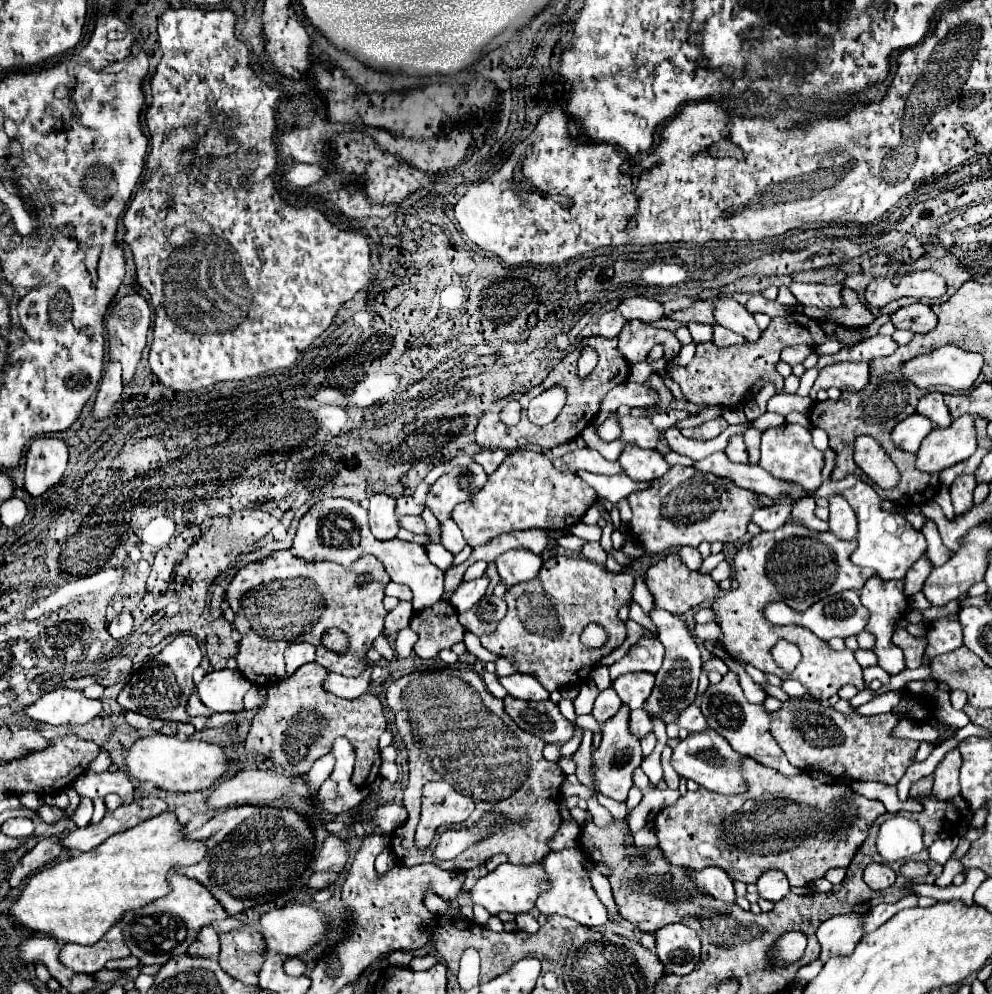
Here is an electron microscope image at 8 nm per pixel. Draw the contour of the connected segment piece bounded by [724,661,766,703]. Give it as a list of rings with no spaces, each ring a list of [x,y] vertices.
[[[724,661],[726,665],[728,665],[729,669],[732,671],[736,671],[738,673],[738,679],[740,679],[740,685],[742,685],[742,691],[744,691],[744,695],[746,695],[746,699],[750,701],[750,703],[762,703],[764,699],[766,699],[766,693],[750,679],[750,675],[740,667],[740,665],[736,665],[733,661]]]

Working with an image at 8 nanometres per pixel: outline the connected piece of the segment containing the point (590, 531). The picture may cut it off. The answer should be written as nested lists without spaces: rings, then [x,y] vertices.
[[[576,523],[570,531],[576,537],[586,539],[586,541],[600,541],[600,535],[602,535],[602,529],[598,525],[584,525],[584,523]]]

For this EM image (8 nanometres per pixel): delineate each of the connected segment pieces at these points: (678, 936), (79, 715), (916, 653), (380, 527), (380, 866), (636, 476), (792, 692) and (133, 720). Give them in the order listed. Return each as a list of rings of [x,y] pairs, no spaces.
[[[670,923],[656,931],[656,955],[672,975],[688,975],[700,961],[700,939],[684,923]]]
[[[62,687],[40,697],[26,709],[26,715],[50,725],[84,725],[96,715],[102,715],[102,703],[84,697],[82,691]]]
[[[896,629],[892,635],[892,643],[896,643],[904,651],[908,667],[922,665],[922,655],[924,655],[924,647],[926,647],[924,637],[912,637],[906,629]]]
[[[384,493],[370,497],[368,517],[370,517],[370,531],[376,539],[394,539],[398,533],[398,519],[396,519],[396,501]]]
[[[384,849],[378,857],[376,857],[376,871],[378,873],[386,873],[386,871],[390,871],[394,865],[396,865],[396,855],[392,855],[392,851],[390,849]]]
[[[624,447],[618,461],[632,481],[654,481],[670,469],[658,451],[642,447]]]
[[[784,681],[782,691],[786,691],[790,697],[808,697],[808,691],[798,681]]]
[[[128,711],[124,717],[126,717],[126,723],[130,727],[134,727],[138,731],[144,731],[144,733],[156,733],[164,725],[164,721],[160,721],[160,719],[150,719],[150,717],[144,717],[144,715],[134,713],[134,711]]]

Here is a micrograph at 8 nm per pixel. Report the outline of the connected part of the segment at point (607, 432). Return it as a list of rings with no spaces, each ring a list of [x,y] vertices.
[[[606,419],[604,423],[596,425],[596,433],[598,433],[598,437],[600,437],[602,441],[610,443],[610,441],[614,441],[614,439],[620,435],[620,427],[618,427],[616,419]]]

